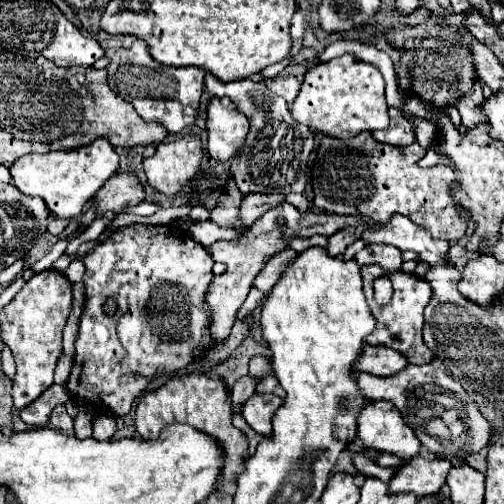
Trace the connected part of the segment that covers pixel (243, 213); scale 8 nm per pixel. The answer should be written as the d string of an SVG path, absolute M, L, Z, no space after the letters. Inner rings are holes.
M248 193L240 203L238 219L244 227L250 227L256 219L260 219L266 211L278 207L280 203L284 203L284 195L278 193Z

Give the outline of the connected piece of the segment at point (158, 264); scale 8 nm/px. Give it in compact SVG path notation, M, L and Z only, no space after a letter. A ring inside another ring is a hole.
M142 223L120 227L112 237L98 243L82 261L86 265L82 279L86 283L86 307L76 339L74 367L66 387L70 395L78 395L76 399L102 405L116 415L126 415L132 401L146 389L154 375L184 369L192 361L198 361L200 351L210 345L210 313L204 303L204 293L214 277L214 261L188 231L180 231L172 225ZM108 297L114 297L118 303L114 317L108 317L102 311Z

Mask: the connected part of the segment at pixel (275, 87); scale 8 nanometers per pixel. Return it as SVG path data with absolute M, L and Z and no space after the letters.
M274 77L274 79L268 79L266 81L266 87L272 89L276 95L284 97L288 105L294 103L298 91L300 91L300 81L296 77Z

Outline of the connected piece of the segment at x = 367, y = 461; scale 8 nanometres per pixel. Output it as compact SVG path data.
M366 451L354 453L354 455L352 455L352 465L354 465L356 471L362 473L364 477L374 475L374 477L378 477L378 479L384 481L384 483L388 483L388 479L392 477L392 473L396 473L396 469L390 469L390 467L384 469L384 467L380 467L380 465L376 465L376 463L366 455Z

